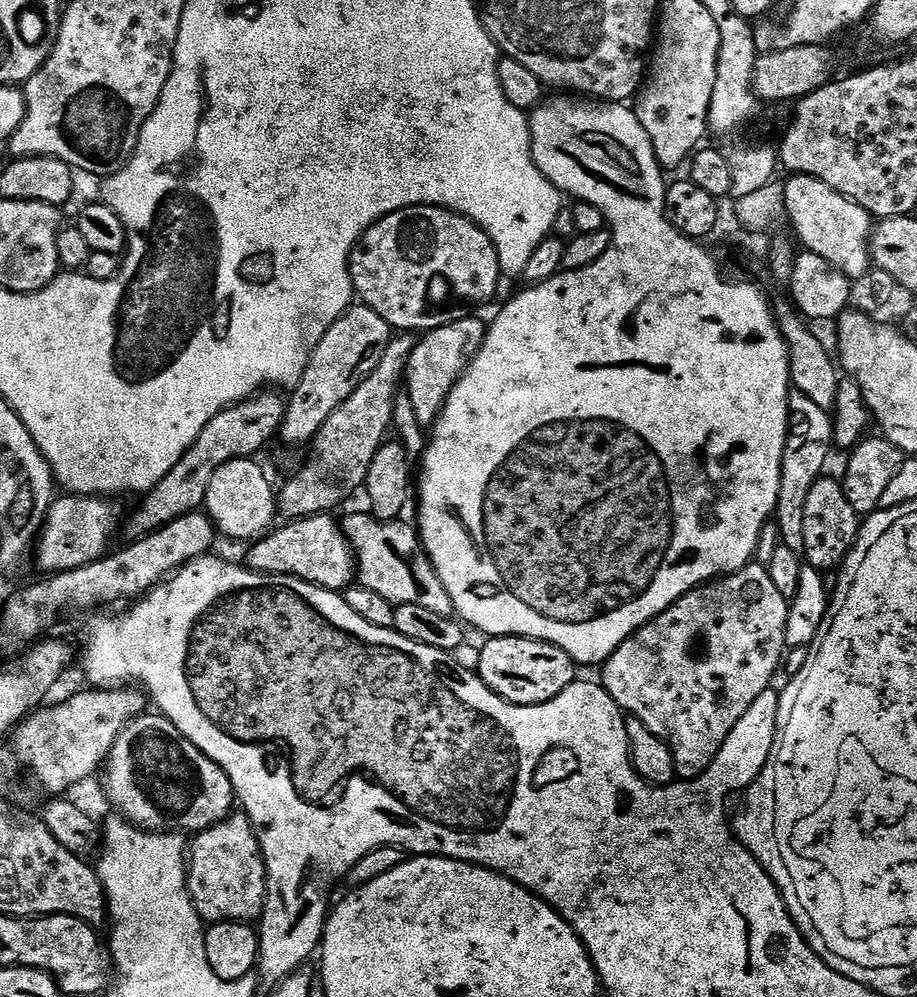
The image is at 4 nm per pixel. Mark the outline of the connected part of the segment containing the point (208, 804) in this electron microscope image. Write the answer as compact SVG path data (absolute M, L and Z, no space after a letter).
M145 714L124 725L114 746L109 750L106 759L108 777L104 780L108 800L128 823L153 834L163 833L165 829L179 830L184 834L205 832L233 811L234 793L230 778L209 756L202 754L202 750L198 750L194 742L187 740L163 714L155 715Z

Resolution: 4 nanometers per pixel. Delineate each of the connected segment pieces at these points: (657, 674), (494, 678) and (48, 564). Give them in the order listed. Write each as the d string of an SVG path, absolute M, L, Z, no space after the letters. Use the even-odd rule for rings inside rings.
M759 562L750 563L737 572L729 572L727 576L709 580L707 584L692 588L685 596L675 600L665 612L658 614L653 620L633 632L627 640L623 640L614 650L611 658L604 661L602 665L602 671L604 671L603 691L612 695L614 702L620 707L621 713L638 718L644 723L646 730L650 730L650 734L667 742L681 777L698 776L710 766L710 762L718 754L722 742L726 742L730 730L734 730L738 718L742 718L742 714L746 714L746 710L750 710L750 702L754 702L754 698L758 698L758 694L762 694L762 690L766 690L773 683L772 679L775 678L776 671L780 668L780 659L783 658L784 652L786 653L784 639L786 638L789 603L789 597L778 594L778 586L774 586L767 567Z
M494 636L483 641L480 648L480 667L478 674L482 682L494 694L511 704L534 706L555 700L566 686L577 683L578 665L576 661L553 644L544 640L531 640L529 636Z
M75 494L61 497L61 500L51 501L34 544L34 556L36 552L36 560L44 574L69 572L109 555L108 543L116 532L116 512L111 499Z

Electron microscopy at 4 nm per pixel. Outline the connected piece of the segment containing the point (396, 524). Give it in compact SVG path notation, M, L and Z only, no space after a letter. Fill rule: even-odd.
M352 512L342 520L344 536L352 547L354 557L354 576L359 587L382 594L393 606L398 604L417 604L434 610L434 614L452 616L454 609L446 586L438 578L430 558L424 553L424 543L415 527L399 520L377 520L364 512Z

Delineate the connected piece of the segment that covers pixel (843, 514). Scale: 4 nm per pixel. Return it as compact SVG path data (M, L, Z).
M829 474L820 476L810 486L806 497L805 514L803 515L803 541L805 548L802 556L806 564L812 568L825 570L825 568L839 569L844 557L855 545L856 536L862 527L862 516L846 502L843 483Z

